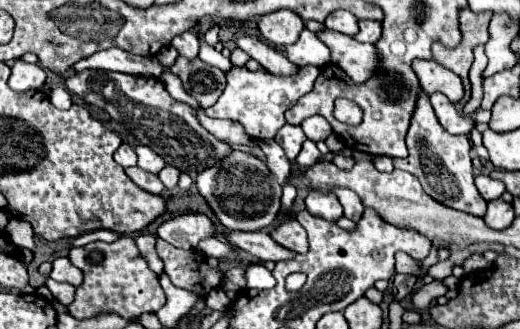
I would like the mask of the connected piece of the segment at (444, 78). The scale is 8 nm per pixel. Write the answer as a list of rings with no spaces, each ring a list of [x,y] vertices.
[[[414,59],[412,61],[414,73],[418,75],[420,87],[432,95],[436,91],[444,93],[452,103],[458,103],[464,97],[464,85],[462,79],[454,73],[450,73],[446,67],[438,65],[436,61],[422,61],[422,59]]]

